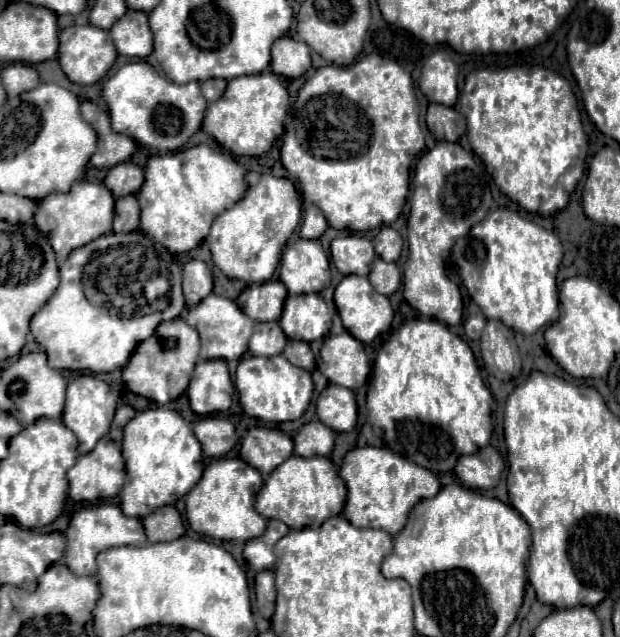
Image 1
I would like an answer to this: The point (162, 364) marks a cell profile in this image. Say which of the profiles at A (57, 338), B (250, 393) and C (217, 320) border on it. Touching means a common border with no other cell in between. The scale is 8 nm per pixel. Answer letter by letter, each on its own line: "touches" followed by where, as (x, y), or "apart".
A: touches (148, 338)
B: apart
C: touches (197, 334)

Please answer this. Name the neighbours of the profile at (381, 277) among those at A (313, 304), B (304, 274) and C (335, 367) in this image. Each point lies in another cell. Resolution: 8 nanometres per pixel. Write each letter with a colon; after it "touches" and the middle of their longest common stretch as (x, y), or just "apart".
A: apart
B: apart
C: apart

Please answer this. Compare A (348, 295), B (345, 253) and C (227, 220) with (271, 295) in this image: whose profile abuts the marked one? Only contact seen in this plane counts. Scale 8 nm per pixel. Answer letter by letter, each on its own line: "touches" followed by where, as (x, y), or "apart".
A: apart
B: apart
C: touches (262, 282)

